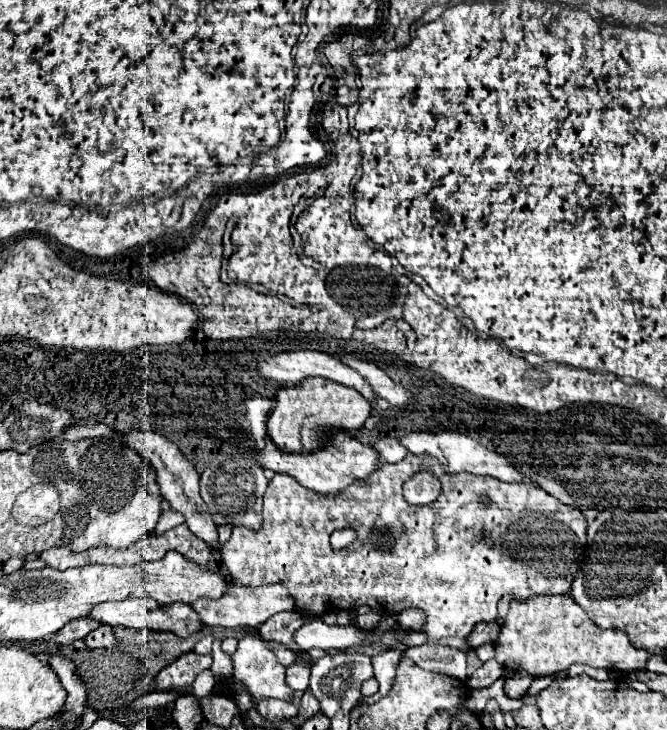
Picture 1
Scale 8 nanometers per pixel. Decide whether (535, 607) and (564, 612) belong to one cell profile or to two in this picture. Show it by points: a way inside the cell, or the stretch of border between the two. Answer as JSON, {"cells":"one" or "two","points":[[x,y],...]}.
{"cells":"one","points":[[548,612]]}

